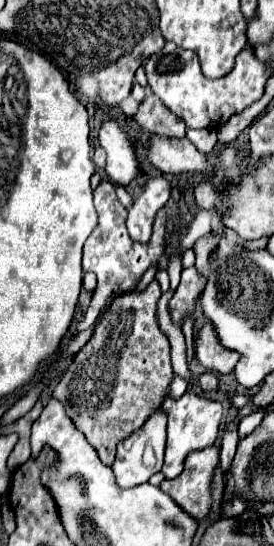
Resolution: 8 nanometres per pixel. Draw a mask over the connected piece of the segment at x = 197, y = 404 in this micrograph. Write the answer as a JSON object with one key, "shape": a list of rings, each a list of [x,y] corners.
{"shape":[[[186,391],[178,399],[168,397],[162,403],[162,411],[166,413],[166,419],[168,419],[168,441],[166,441],[162,473],[164,473],[166,479],[174,479],[184,469],[184,459],[186,459],[188,453],[214,445],[214,441],[218,437],[218,431],[220,431],[222,417],[224,417],[224,409],[216,401],[210,401],[210,399],[200,397],[192,391]]]}

